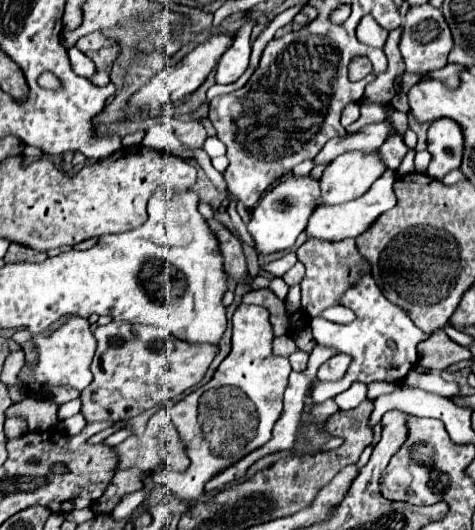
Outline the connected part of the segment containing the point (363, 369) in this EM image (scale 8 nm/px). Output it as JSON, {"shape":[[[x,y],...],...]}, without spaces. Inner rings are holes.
{"shape":[[[363,274],[361,280],[355,282],[339,298],[339,304],[345,304],[347,308],[351,308],[357,318],[349,324],[335,324],[335,322],[329,322],[323,318],[313,318],[311,320],[313,338],[321,346],[333,346],[339,352],[349,354],[353,358],[353,362],[351,362],[347,374],[339,382],[327,382],[327,386],[319,386],[319,382],[313,384],[313,388],[309,390],[309,398],[315,404],[321,404],[321,402],[345,392],[353,382],[363,382],[363,384],[403,382],[405,376],[413,370],[413,366],[419,362],[417,344],[429,338],[429,334],[425,334],[411,322],[411,318],[409,318],[409,314],[405,314],[405,310],[391,304],[381,294],[381,290],[373,282],[371,274]],[[389,340],[395,342],[395,348],[389,348]]]}

